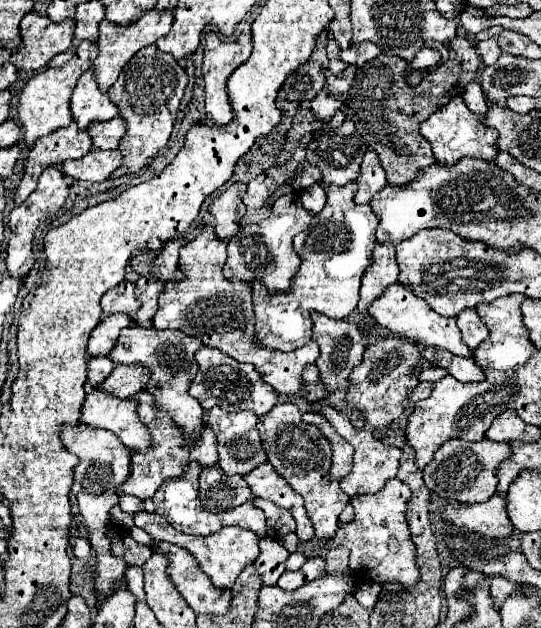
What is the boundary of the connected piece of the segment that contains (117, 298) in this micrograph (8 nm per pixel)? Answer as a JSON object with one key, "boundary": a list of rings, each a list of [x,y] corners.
{"boundary":[[[120,282],[118,286],[110,288],[102,300],[102,316],[110,314],[132,314],[134,308],[140,308],[140,302],[134,296],[134,284],[132,282]]]}

